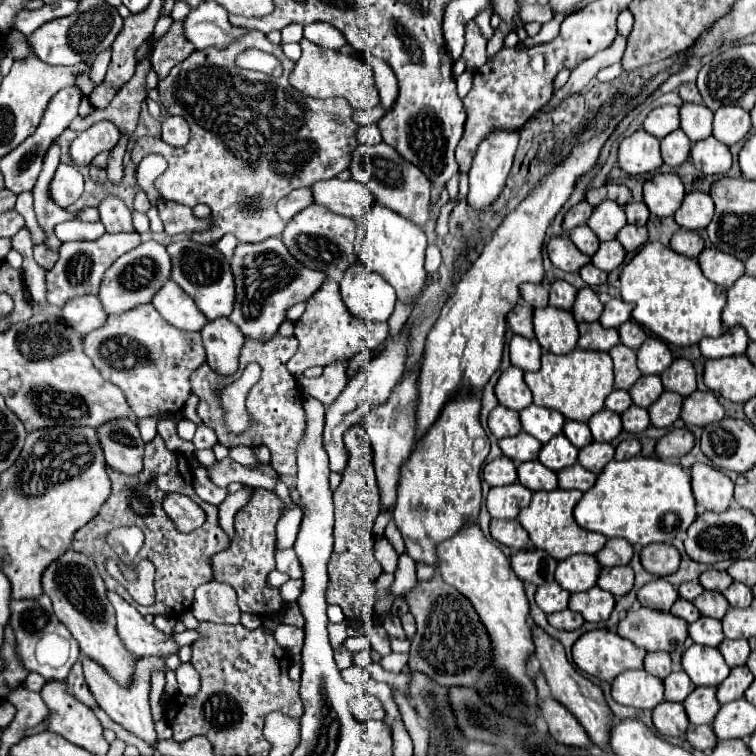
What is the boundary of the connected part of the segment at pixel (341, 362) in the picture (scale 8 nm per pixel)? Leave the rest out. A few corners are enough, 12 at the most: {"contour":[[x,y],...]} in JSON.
{"contour":[[348,359],[326,365],[316,379],[300,377],[304,395],[334,403],[348,383]]}

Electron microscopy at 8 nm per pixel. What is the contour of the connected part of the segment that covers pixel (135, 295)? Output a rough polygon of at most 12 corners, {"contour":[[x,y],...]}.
{"contour":[[140,243],[106,269],[108,315],[150,303],[170,277],[166,247]]}

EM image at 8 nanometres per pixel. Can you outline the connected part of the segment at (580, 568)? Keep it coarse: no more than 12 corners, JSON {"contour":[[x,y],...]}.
{"contour":[[594,555],[558,563],[556,583],[570,593],[596,585],[602,567]]}

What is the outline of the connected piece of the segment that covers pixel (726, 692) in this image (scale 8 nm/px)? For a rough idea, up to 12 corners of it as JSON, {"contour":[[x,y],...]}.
{"contour":[[746,665],[736,667],[718,685],[718,701],[730,703],[754,681]]}

